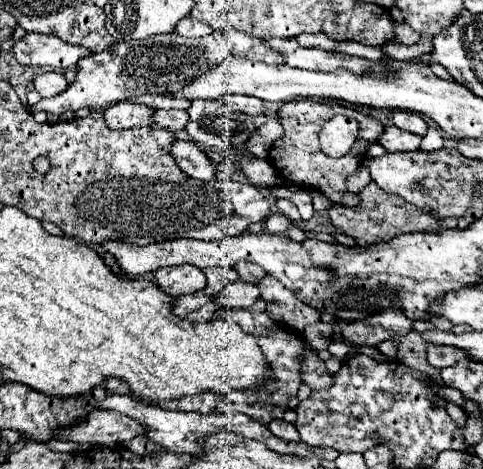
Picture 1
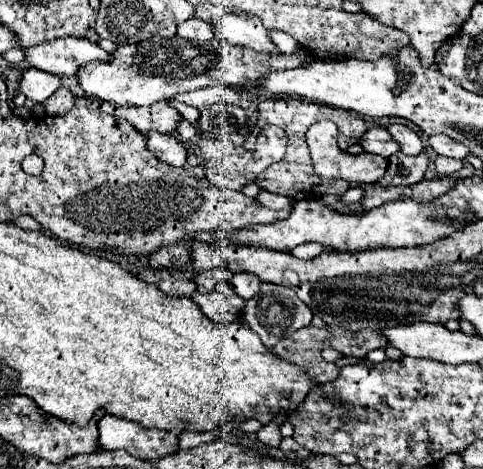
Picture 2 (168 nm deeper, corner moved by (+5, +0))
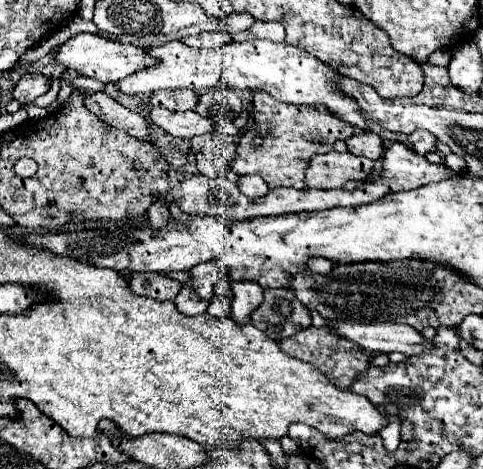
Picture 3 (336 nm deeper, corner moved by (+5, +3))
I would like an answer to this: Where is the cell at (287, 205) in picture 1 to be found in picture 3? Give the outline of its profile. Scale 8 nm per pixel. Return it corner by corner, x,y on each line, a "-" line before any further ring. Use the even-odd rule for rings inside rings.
240,176
238,188
250,198
262,198
264,194
268,194
268,184
260,176

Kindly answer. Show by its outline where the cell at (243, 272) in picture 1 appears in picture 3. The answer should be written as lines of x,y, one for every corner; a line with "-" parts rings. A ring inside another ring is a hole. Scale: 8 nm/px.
238,280
232,282
234,300
232,300
232,318
238,324
250,322
250,312
262,302
262,286
254,284
252,280

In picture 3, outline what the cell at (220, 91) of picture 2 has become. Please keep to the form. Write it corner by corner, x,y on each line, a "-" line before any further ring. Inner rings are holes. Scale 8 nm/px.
162,90
148,96
146,102
168,110
194,110
198,104
198,94
194,90

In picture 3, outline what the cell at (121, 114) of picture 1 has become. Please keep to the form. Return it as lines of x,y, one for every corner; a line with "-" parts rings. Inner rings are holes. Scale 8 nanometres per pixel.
146,104
148,120
152,120
158,128
168,132
174,138
192,138
198,134
208,134
214,128
214,122
210,118
200,116
196,110
186,112
170,112
166,108
156,108

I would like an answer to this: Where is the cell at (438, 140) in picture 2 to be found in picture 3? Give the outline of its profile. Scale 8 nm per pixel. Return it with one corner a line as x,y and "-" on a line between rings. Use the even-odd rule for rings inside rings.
418,130
412,136
408,136
408,144
418,152
418,154
428,154
428,152
436,152
436,138
426,132
426,130

